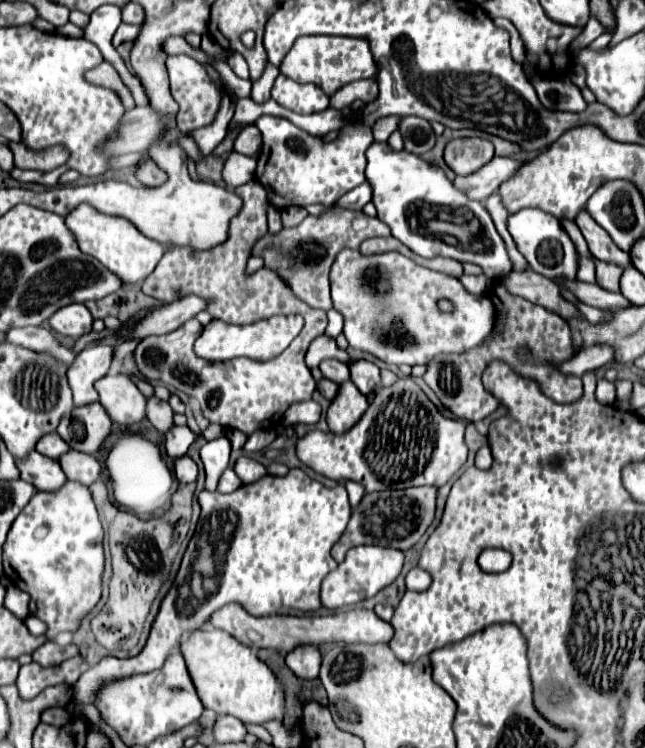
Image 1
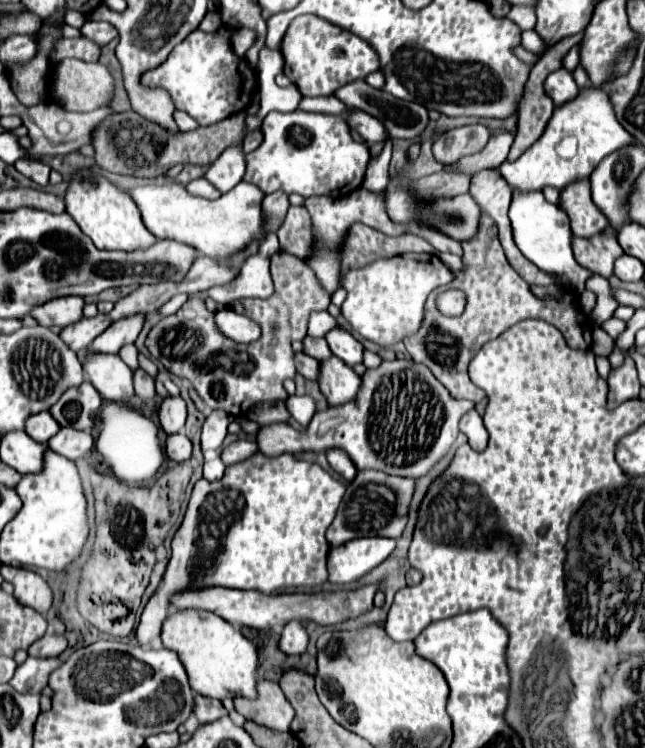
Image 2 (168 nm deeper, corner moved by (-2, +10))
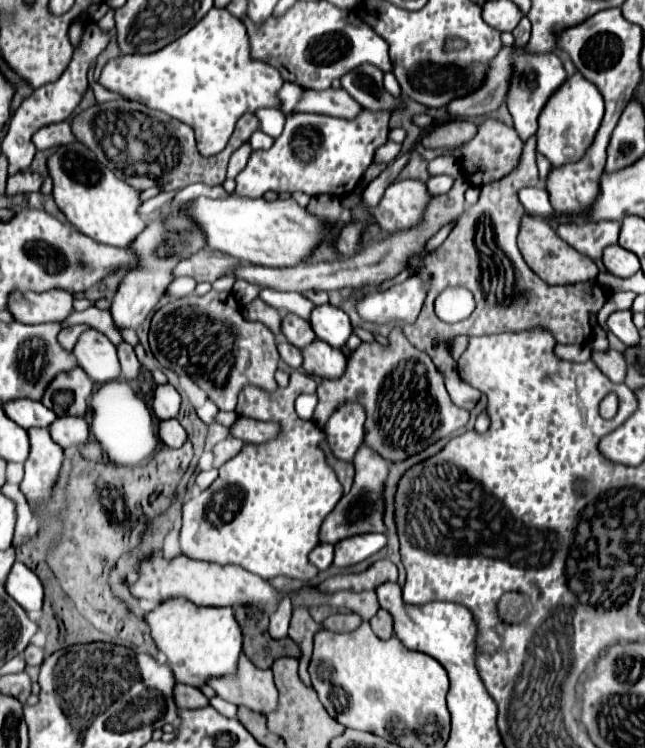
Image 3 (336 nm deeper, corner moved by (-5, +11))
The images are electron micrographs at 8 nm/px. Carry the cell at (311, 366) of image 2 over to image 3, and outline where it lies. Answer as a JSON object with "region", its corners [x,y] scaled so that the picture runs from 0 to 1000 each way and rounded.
{"region":[[[439,456],[439,459],[429,461],[429,467],[433,467],[436,480],[439,480],[448,491],[454,491],[454,493],[464,493],[464,491],[467,491],[467,469],[464,469],[457,461],[448,461],[445,456]]]}

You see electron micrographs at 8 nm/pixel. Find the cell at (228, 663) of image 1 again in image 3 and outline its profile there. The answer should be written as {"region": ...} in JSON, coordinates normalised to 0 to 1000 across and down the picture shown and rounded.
{"region":[[[281,798],[243,809],[225,822],[225,833],[234,841],[243,868],[259,878],[274,913],[309,918],[324,905],[364,900],[367,878],[374,873],[374,841],[361,825],[361,814],[305,811]]]}

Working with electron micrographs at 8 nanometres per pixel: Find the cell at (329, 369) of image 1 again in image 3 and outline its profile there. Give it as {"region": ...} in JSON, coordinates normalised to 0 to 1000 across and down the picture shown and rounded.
{"region":[[[439,418],[436,424],[436,445],[442,448],[442,453],[457,461],[457,464],[473,464],[488,453],[488,445],[482,440],[482,434],[476,429],[467,429],[467,424],[460,424],[457,418]]]}

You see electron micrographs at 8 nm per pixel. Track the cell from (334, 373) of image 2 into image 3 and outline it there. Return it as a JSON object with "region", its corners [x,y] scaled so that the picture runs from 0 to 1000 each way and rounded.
{"region":[[[488,453],[473,467],[467,467],[470,485],[467,493],[479,501],[507,504],[507,507],[526,507],[535,499],[535,475],[529,467],[516,467],[513,461],[504,461],[504,456]]]}

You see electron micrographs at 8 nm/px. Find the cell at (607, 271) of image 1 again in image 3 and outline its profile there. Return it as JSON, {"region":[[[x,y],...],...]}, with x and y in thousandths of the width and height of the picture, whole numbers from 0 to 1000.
{"region":[[[913,295],[913,298],[879,298],[864,303],[864,314],[879,322],[898,338],[932,346],[941,328],[953,328],[960,317],[960,295]]]}

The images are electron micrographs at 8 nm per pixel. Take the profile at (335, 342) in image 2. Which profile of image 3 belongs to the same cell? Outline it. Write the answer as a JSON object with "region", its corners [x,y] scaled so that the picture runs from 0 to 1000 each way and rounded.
{"region":[[[513,405],[491,408],[491,413],[485,413],[479,424],[479,434],[495,453],[507,456],[522,467],[529,467],[544,448],[544,432],[538,418]]]}

